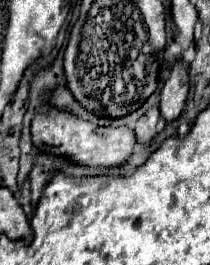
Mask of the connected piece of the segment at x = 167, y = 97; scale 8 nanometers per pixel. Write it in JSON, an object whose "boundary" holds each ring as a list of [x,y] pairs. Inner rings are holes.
{"boundary":[[[177,62],[171,68],[171,74],[161,90],[161,102],[159,102],[159,110],[165,122],[175,122],[187,104],[187,94],[189,94],[189,74],[187,74],[187,66]]]}

